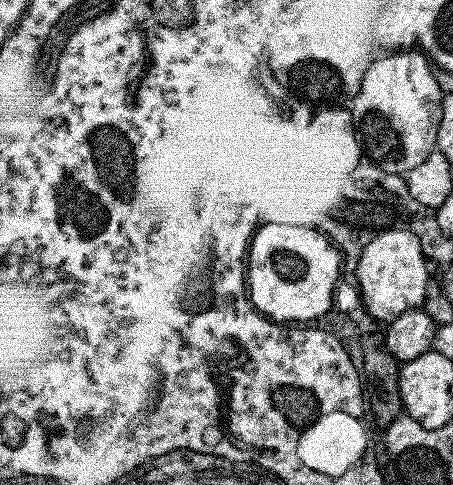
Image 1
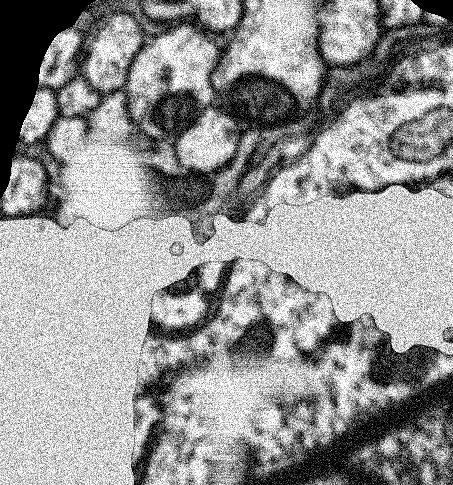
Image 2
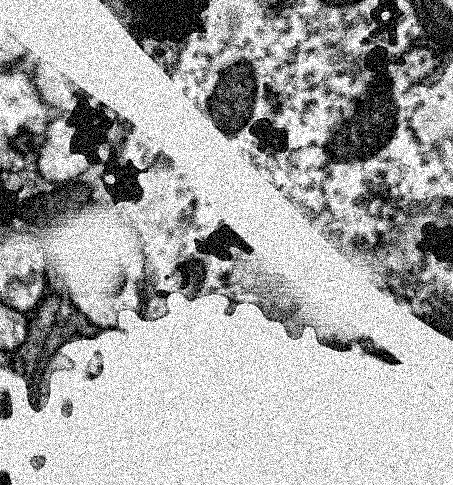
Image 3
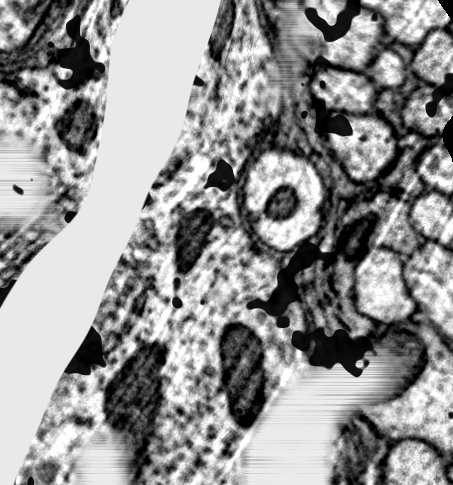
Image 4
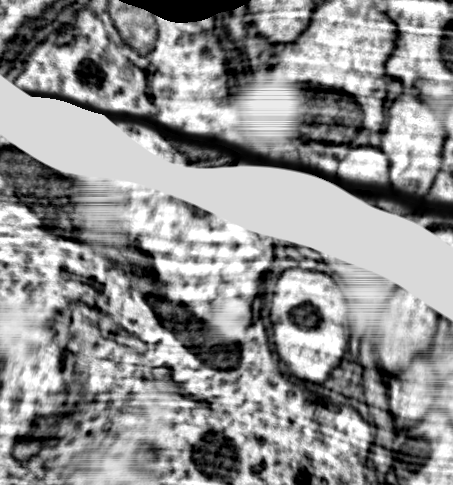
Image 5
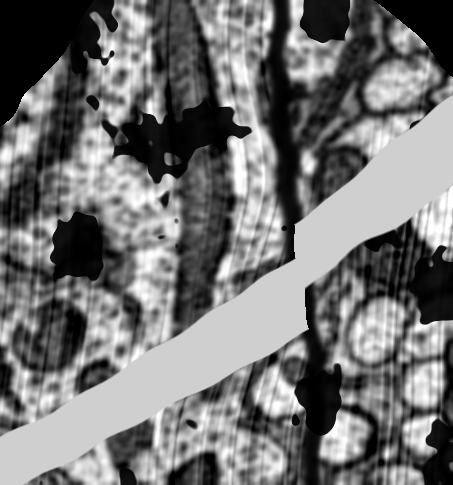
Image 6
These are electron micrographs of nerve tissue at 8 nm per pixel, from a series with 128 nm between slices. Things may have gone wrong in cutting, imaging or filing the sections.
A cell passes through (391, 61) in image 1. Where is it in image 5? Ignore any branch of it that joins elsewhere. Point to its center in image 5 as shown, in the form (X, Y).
(412, 139)

